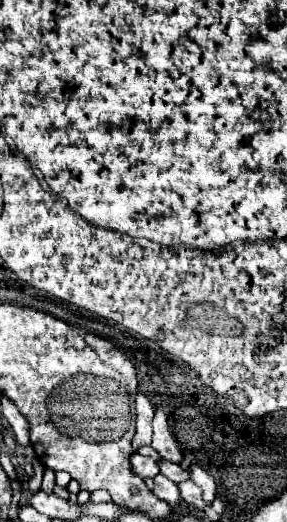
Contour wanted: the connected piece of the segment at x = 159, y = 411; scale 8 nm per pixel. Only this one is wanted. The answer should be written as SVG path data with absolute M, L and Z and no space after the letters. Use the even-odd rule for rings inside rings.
M164 406L156 408L156 414L154 414L152 448L160 454L162 460L168 460L168 462L180 462L182 460L178 444L170 432L170 426L168 426L168 416L166 416Z

